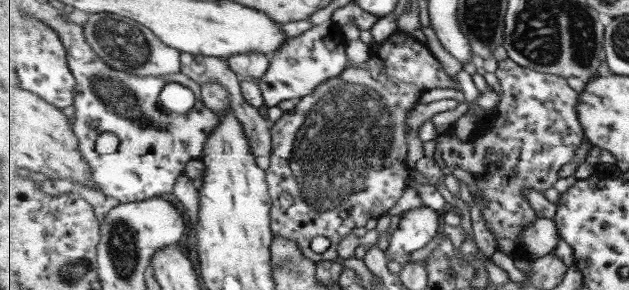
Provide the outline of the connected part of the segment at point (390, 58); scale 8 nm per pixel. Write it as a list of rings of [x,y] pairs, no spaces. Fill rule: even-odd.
[[[395,31],[390,37],[379,45],[379,47],[371,50],[371,57],[365,64],[363,68],[353,66],[353,64],[348,64],[345,71],[341,75],[329,78],[327,81],[321,83],[321,85],[315,88],[310,95],[300,99],[300,102],[296,105],[295,109],[290,112],[285,112],[282,116],[272,124],[272,137],[273,138],[273,155],[270,157],[270,165],[266,170],[268,177],[268,183],[270,188],[270,195],[272,197],[271,214],[271,227],[274,235],[277,238],[284,238],[294,243],[297,246],[300,245],[301,251],[305,257],[313,259],[313,261],[335,261],[337,255],[335,253],[341,239],[351,233],[352,229],[355,227],[361,227],[362,225],[367,225],[369,219],[378,220],[381,216],[388,213],[389,209],[395,207],[395,204],[403,197],[403,193],[410,186],[410,171],[411,169],[407,167],[407,157],[409,157],[409,141],[407,141],[407,112],[415,109],[419,104],[419,99],[425,91],[431,91],[431,89],[456,89],[456,84],[447,71],[443,69],[443,65],[437,61],[437,57],[434,57],[426,47],[425,43],[419,43],[415,37],[410,34]],[[323,236],[331,242],[329,249],[323,251],[323,253],[316,254],[313,249],[311,249],[311,241],[315,237]]]

